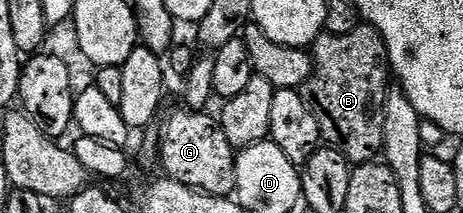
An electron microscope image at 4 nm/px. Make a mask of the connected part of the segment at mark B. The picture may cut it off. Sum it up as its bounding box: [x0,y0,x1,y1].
[299,22,391,165]

